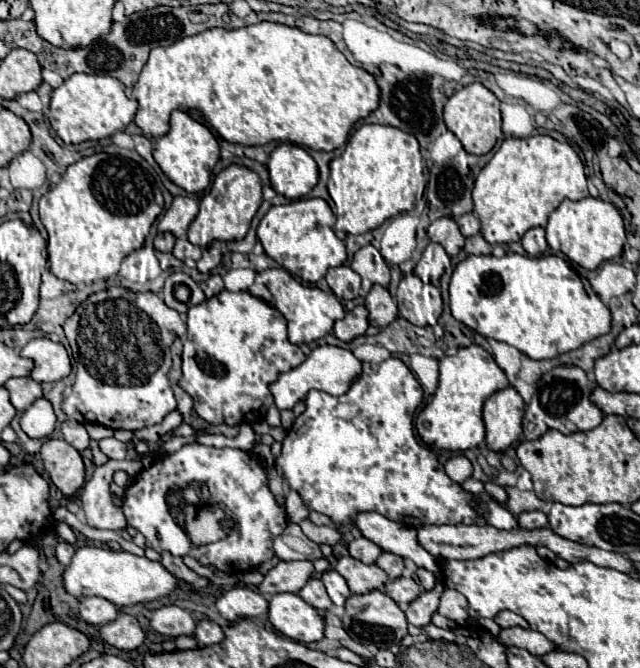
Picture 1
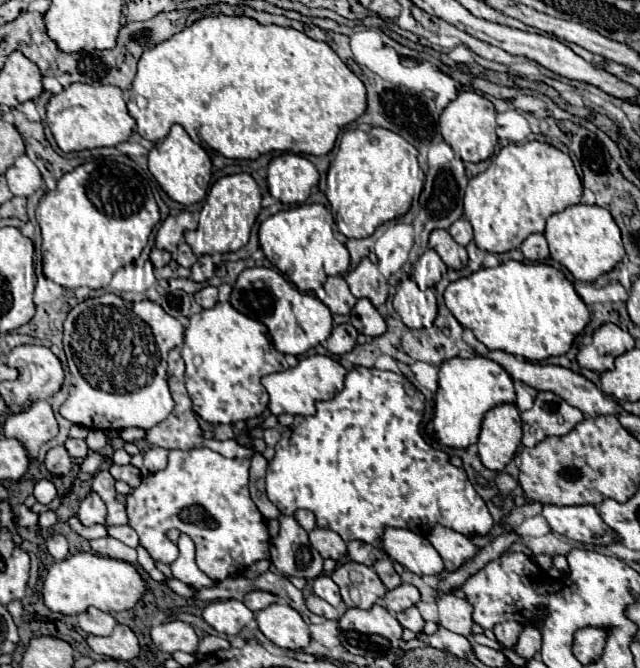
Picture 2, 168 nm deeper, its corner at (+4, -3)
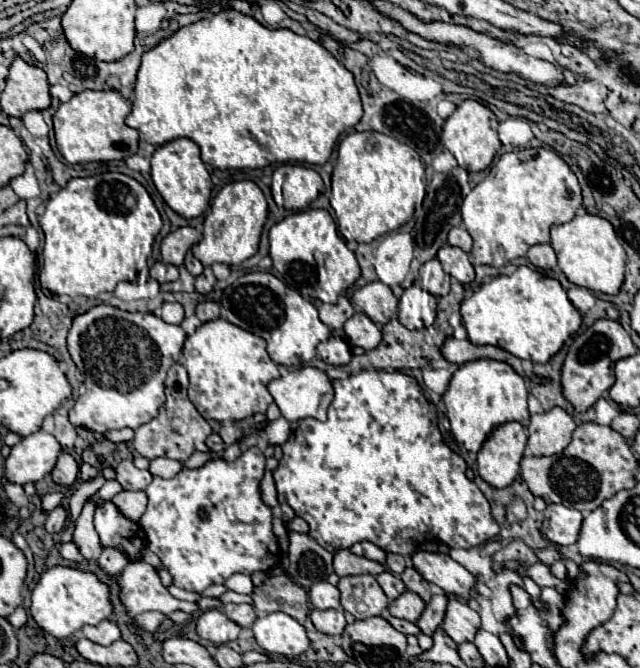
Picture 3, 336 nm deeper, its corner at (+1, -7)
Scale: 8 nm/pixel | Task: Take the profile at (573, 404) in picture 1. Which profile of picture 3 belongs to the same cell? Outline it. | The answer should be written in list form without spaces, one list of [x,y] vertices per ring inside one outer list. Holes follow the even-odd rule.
[[[554,406],[548,412],[542,414],[534,414],[530,416],[530,426],[528,426],[528,450],[534,456],[552,456],[552,454],[560,454],[568,442],[570,436],[576,428],[574,418]]]

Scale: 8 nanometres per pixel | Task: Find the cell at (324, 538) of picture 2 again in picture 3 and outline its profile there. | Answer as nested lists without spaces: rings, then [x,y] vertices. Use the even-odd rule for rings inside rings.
[[[336,550],[332,564],[334,564],[334,572],[340,578],[350,576],[350,574],[374,574],[376,576],[384,570],[384,566],[380,566],[378,562],[354,556],[350,550]]]

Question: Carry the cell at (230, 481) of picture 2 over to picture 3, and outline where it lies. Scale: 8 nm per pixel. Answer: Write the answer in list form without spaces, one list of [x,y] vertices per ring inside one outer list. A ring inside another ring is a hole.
[[[248,448],[242,456],[228,462],[224,458],[208,460],[200,468],[182,468],[176,476],[164,480],[154,476],[146,488],[148,508],[138,520],[144,526],[146,546],[160,558],[162,566],[174,578],[174,586],[202,592],[210,584],[222,584],[236,572],[254,574],[258,570],[270,570],[278,562],[278,540],[272,532],[272,510],[264,506],[258,494],[258,484],[264,476],[264,454],[260,448]]]

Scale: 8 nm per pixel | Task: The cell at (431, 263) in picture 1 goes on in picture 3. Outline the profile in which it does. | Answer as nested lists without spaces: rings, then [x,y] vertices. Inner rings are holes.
[[[438,258],[428,260],[419,270],[422,290],[428,290],[434,296],[444,296],[450,290],[450,276],[444,272]]]

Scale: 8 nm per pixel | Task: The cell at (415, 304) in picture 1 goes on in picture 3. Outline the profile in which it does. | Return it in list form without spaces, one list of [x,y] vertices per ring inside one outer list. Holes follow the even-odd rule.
[[[418,284],[404,290],[398,302],[398,320],[408,330],[422,330],[431,326],[436,319],[437,301]]]

